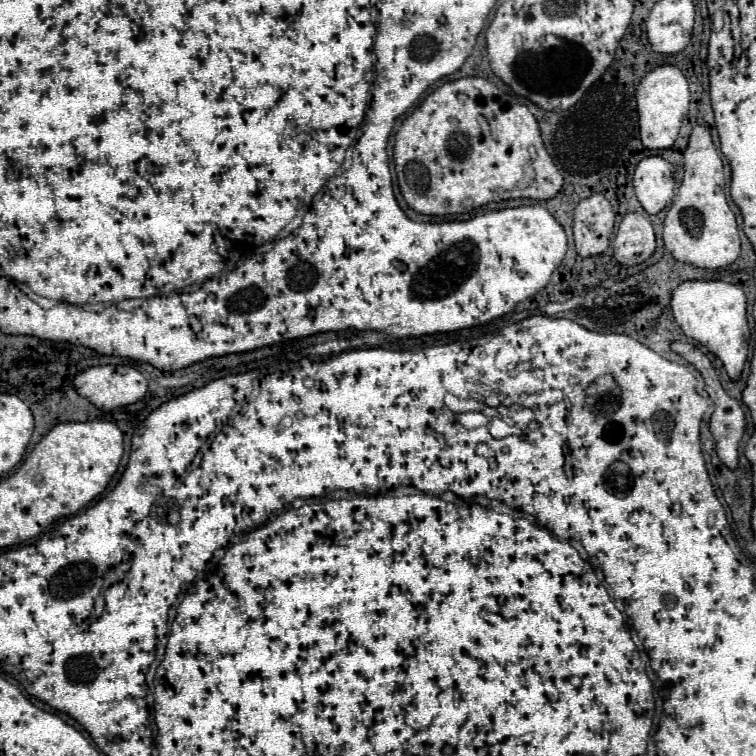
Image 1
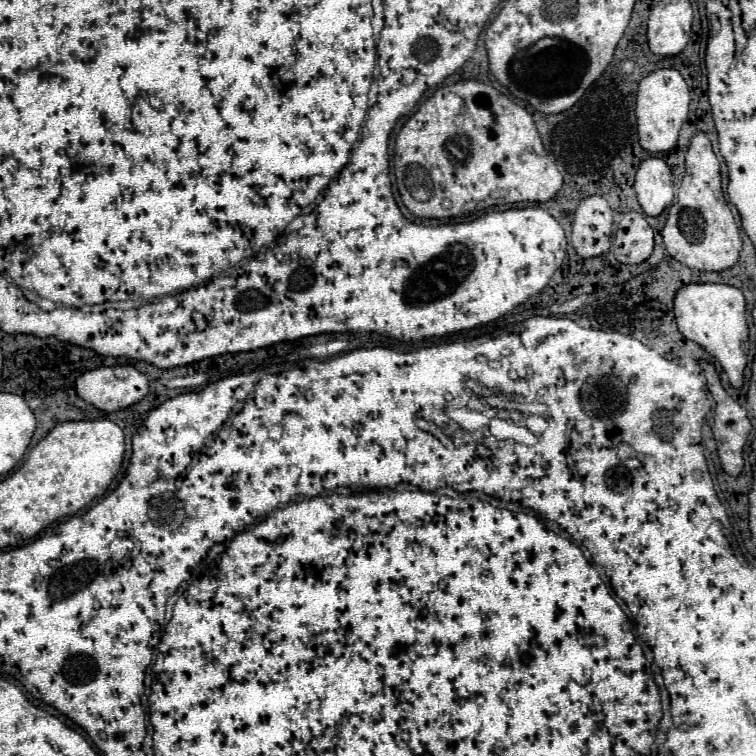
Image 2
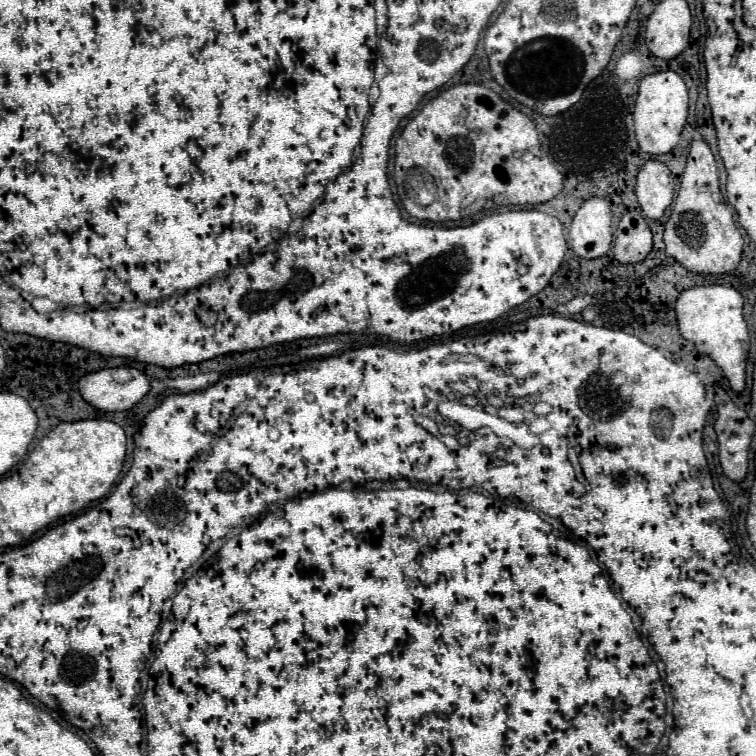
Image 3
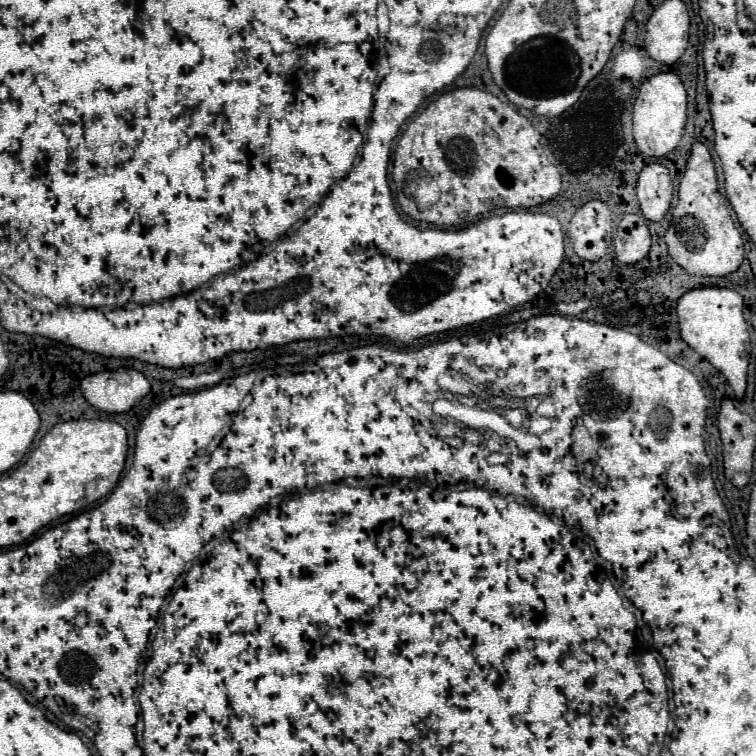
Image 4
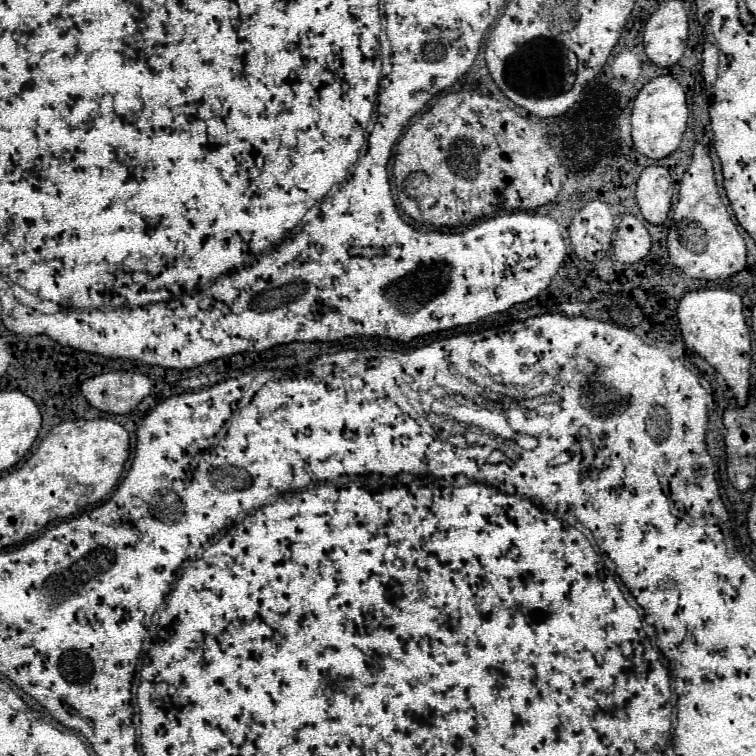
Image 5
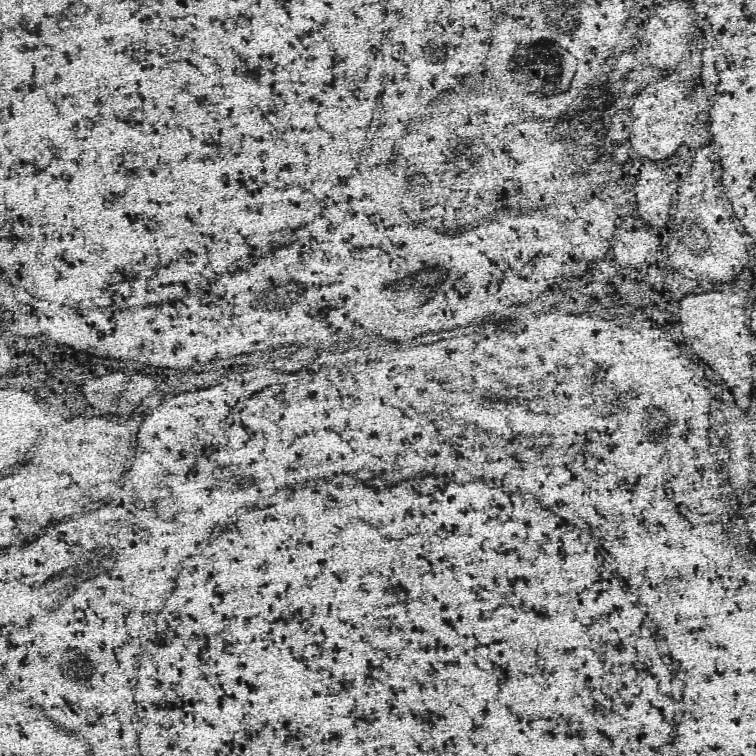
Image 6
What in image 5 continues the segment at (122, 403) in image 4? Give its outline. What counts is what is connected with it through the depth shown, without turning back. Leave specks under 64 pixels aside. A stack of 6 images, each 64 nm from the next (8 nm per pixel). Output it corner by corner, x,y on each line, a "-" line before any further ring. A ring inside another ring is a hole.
110,370
90,376
82,382
84,398
104,412
128,412
144,396
150,394
152,384
148,376
130,370

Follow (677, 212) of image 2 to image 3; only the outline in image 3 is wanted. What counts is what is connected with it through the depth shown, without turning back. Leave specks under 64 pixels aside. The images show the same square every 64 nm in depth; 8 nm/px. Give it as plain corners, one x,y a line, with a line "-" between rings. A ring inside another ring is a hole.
694,138
690,144
688,164
680,182
678,198
664,226
664,244
666,252
674,260
698,274
730,273
740,262
744,240
720,192
718,164
704,138

